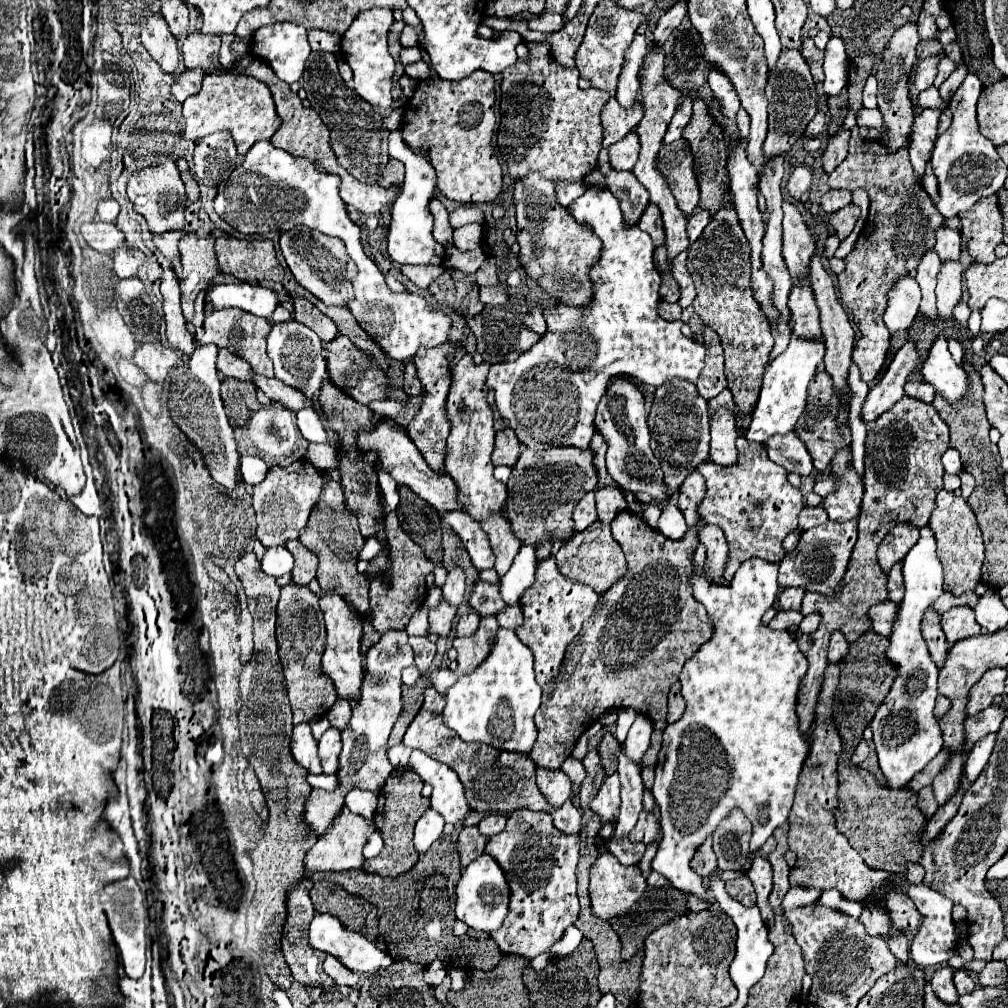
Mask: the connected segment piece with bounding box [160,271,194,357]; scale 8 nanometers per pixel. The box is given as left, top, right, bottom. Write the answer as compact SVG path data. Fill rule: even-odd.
M174 271L162 273L162 285L160 291L164 295L164 317L166 317L166 337L180 355L192 355L194 351L194 337L186 329L186 319L182 315L180 307L180 289L178 289L178 277Z

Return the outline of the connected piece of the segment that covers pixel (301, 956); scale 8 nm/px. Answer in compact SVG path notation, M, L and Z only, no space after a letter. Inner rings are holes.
M304 883L296 885L288 895L288 917L286 917L286 923L284 923L282 953L284 953L286 963L288 963L292 975L298 983L302 983L304 987L320 987L324 991L334 991L336 985L332 983L332 979L322 969L322 963L324 963L326 955L322 951L314 951L314 947L308 947L308 923L314 919L314 915L316 915L316 911L312 907L308 889L304 887Z

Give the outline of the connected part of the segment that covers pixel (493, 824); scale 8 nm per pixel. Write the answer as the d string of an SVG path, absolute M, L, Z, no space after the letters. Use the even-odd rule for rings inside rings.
M492 813L492 815L484 817L484 819L478 823L478 829L480 829L480 833L482 833L484 837L492 837L492 835L504 831L506 819L508 819L508 817L502 815L502 813Z

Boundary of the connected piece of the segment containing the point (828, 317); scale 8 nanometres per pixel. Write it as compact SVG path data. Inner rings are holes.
M816 247L808 265L808 273L810 273L810 283L816 295L816 305L820 309L820 319L822 319L822 337L826 343L826 357L824 357L824 365L828 369L828 373L834 379L836 391L844 391L846 383L848 383L848 365L850 365L850 357L852 357L852 347L854 347L854 329L848 321L846 311L842 309L842 305L836 299L836 291L834 291L834 281L832 277L826 273L824 263L822 263L822 253Z

